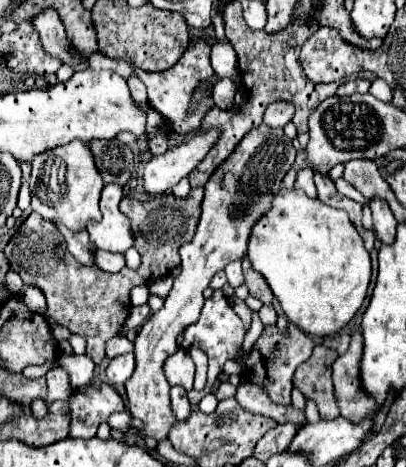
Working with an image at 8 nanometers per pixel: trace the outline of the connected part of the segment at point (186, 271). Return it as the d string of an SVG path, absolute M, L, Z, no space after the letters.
M260 125L252 129L240 143L238 149L222 163L210 181L204 185L202 215L196 229L196 235L190 243L180 247L180 273L174 279L174 287L164 301L164 307L148 317L140 327L136 337L136 369L126 381L128 411L134 419L140 419L144 427L138 429L142 439L154 437L164 441L176 417L170 409L170 385L164 375L164 361L178 351L176 337L194 321L198 321L204 297L202 291L210 285L210 279L222 271L232 261L242 261L246 257L246 243L252 231L252 225L270 209L272 197L280 191L282 179L288 169L294 165L296 149L292 141L284 135L282 129Z

